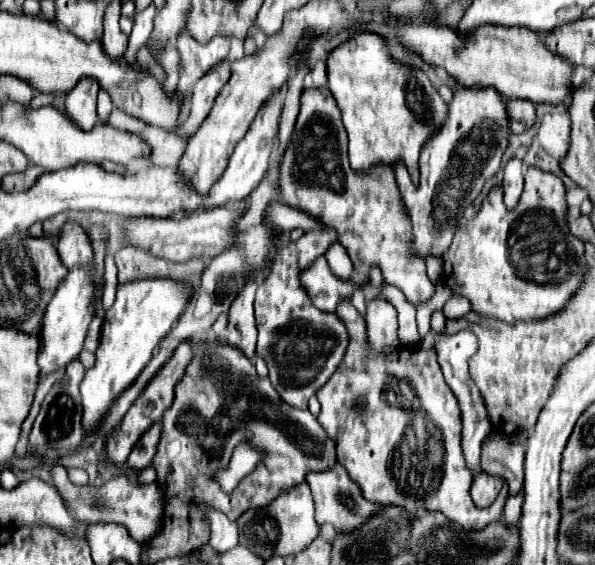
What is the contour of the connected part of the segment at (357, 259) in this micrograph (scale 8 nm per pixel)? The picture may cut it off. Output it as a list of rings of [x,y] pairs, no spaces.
[[[306,90],[292,138],[280,162],[280,202],[336,228],[358,278],[368,280],[368,270],[380,266],[384,282],[398,286],[408,302],[426,302],[434,294],[434,284],[426,276],[424,260],[412,260],[412,254],[408,254],[412,248],[412,224],[404,214],[394,170],[390,166],[376,166],[368,176],[352,172],[346,144],[346,130],[332,94],[326,90]]]

